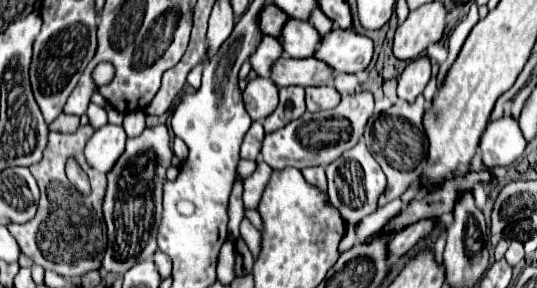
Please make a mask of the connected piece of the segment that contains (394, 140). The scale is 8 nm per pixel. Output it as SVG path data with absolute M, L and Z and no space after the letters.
M422 94L414 102L396 102L390 110L382 112L372 124L372 156L382 166L388 178L388 186L378 200L380 206L388 204L394 198L400 198L406 188L422 174L422 164L426 160L426 134L422 128L424 104L426 100Z

